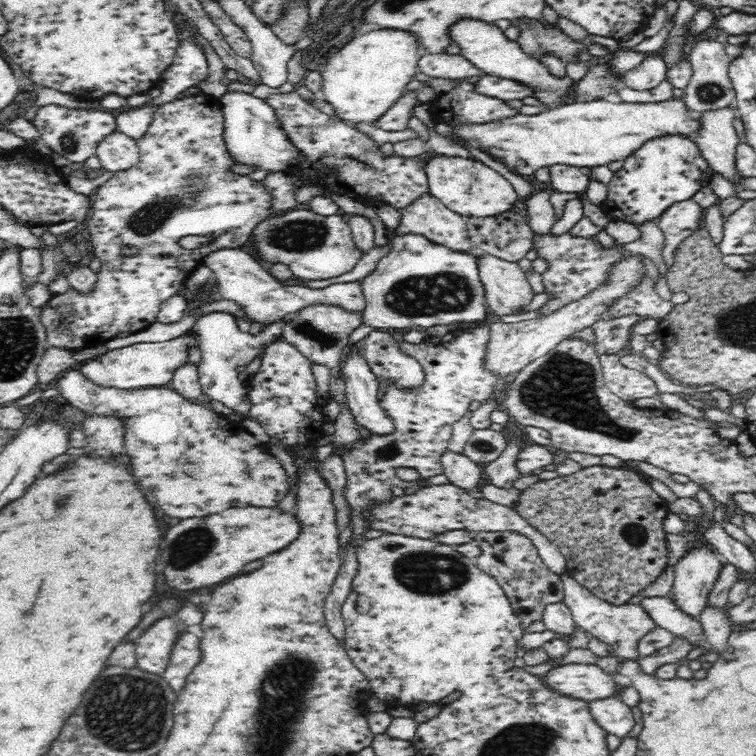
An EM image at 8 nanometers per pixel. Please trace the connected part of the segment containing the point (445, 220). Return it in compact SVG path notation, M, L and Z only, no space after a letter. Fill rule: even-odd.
M430 192L420 195L415 201L399 210L399 223L394 230L389 230L389 239L392 239L392 233L399 234L399 236L402 234L421 234L424 238L456 252L475 251L467 231L465 217L450 210Z

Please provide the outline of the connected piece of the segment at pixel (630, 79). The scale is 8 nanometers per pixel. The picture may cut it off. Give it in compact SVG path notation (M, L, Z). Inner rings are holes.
M646 52L645 60L623 77L623 84L634 90L652 90L665 80L667 67L657 52Z

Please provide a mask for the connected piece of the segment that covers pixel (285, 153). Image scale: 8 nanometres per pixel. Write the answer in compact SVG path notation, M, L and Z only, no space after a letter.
M226 91L219 99L224 115L223 136L234 164L248 164L255 166L255 170L270 170L273 173L291 170L298 162L302 162L302 153L288 139L276 118L276 111L266 99L235 91Z

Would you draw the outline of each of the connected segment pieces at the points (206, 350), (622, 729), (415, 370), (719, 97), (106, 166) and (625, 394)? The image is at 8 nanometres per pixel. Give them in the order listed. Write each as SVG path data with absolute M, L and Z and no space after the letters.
M210 312L200 317L192 327L191 333L198 341L202 353L197 369L203 393L211 400L218 400L228 406L233 410L232 413L240 415L242 419L249 417L251 404L247 395L246 381L238 378L238 368L248 366L269 344L281 338L282 328L290 322L288 317L291 315L281 321L271 322L255 335L242 332L239 329L238 316L230 313Z
M616 696L590 701L588 706L596 724L601 726L607 734L625 737L634 726L630 706L618 700Z
M380 330L357 342L361 357L368 363L382 392L392 382L404 390L414 390L424 384L422 365L400 349L400 342L394 334Z
M698 38L690 45L686 60L692 65L693 74L688 86L683 89L682 96L687 108L698 112L708 112L708 110L718 110L718 108L726 108L726 106L734 104L735 90L728 77L732 59L726 52L724 44L720 44L716 40Z
M117 131L100 142L95 155L99 158L102 171L123 172L139 161L139 147L134 138Z
M617 353L598 355L605 385L622 400L634 401L657 396L656 385L646 373L622 365Z

